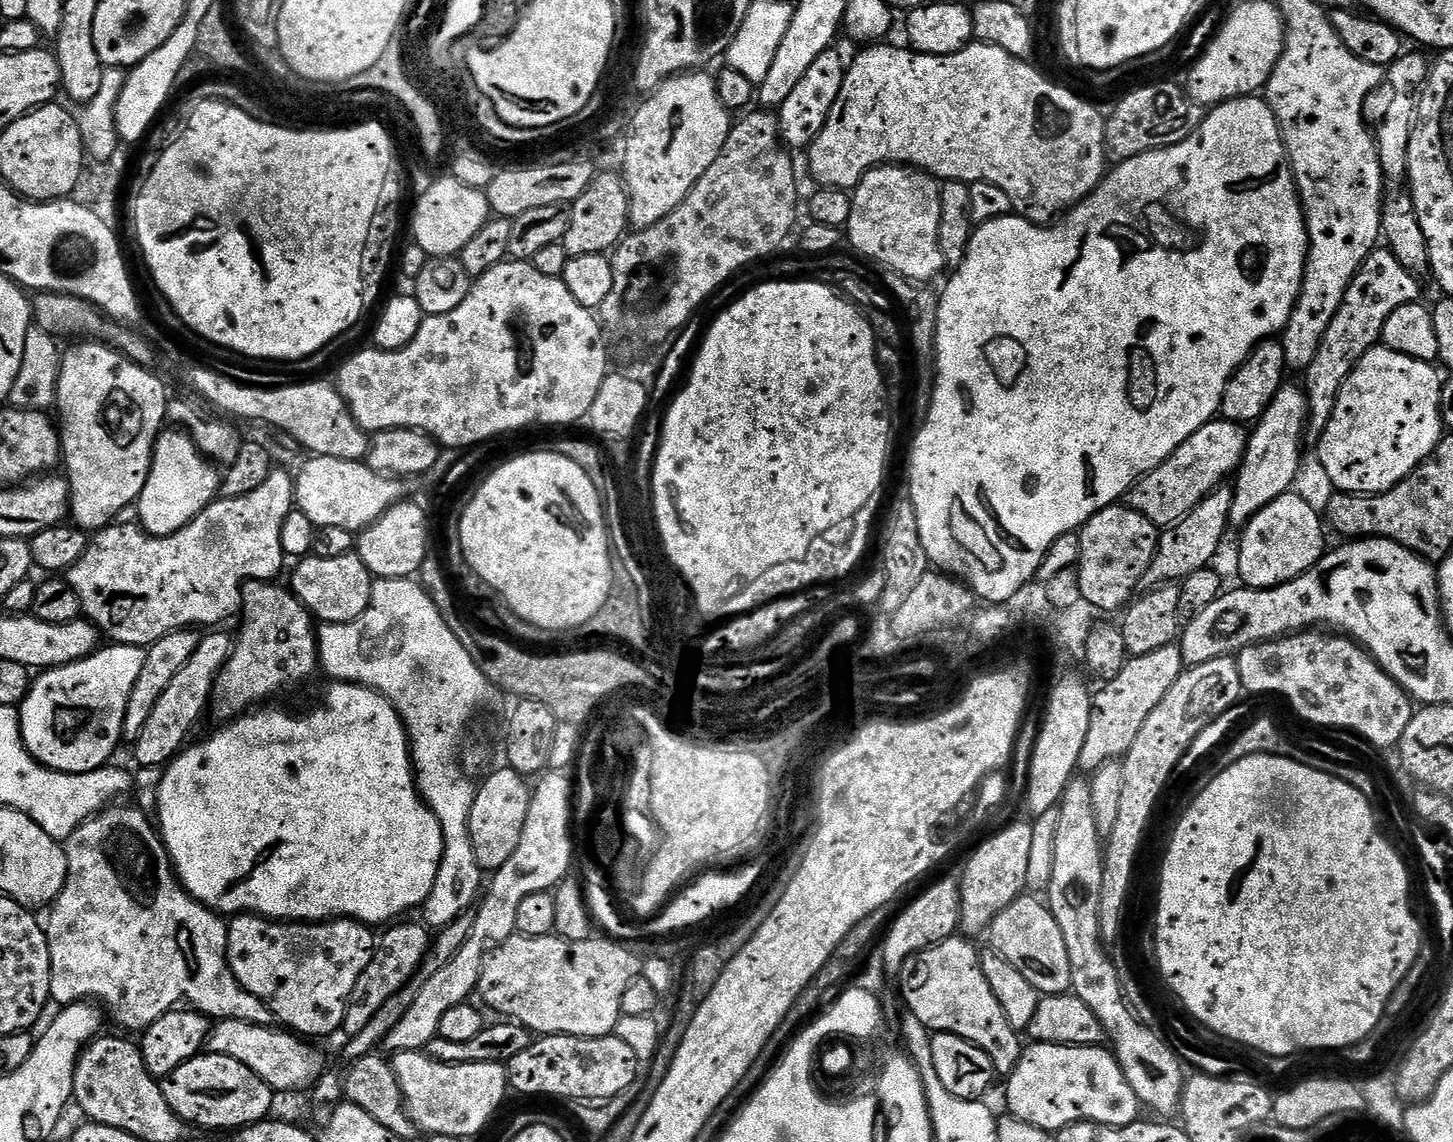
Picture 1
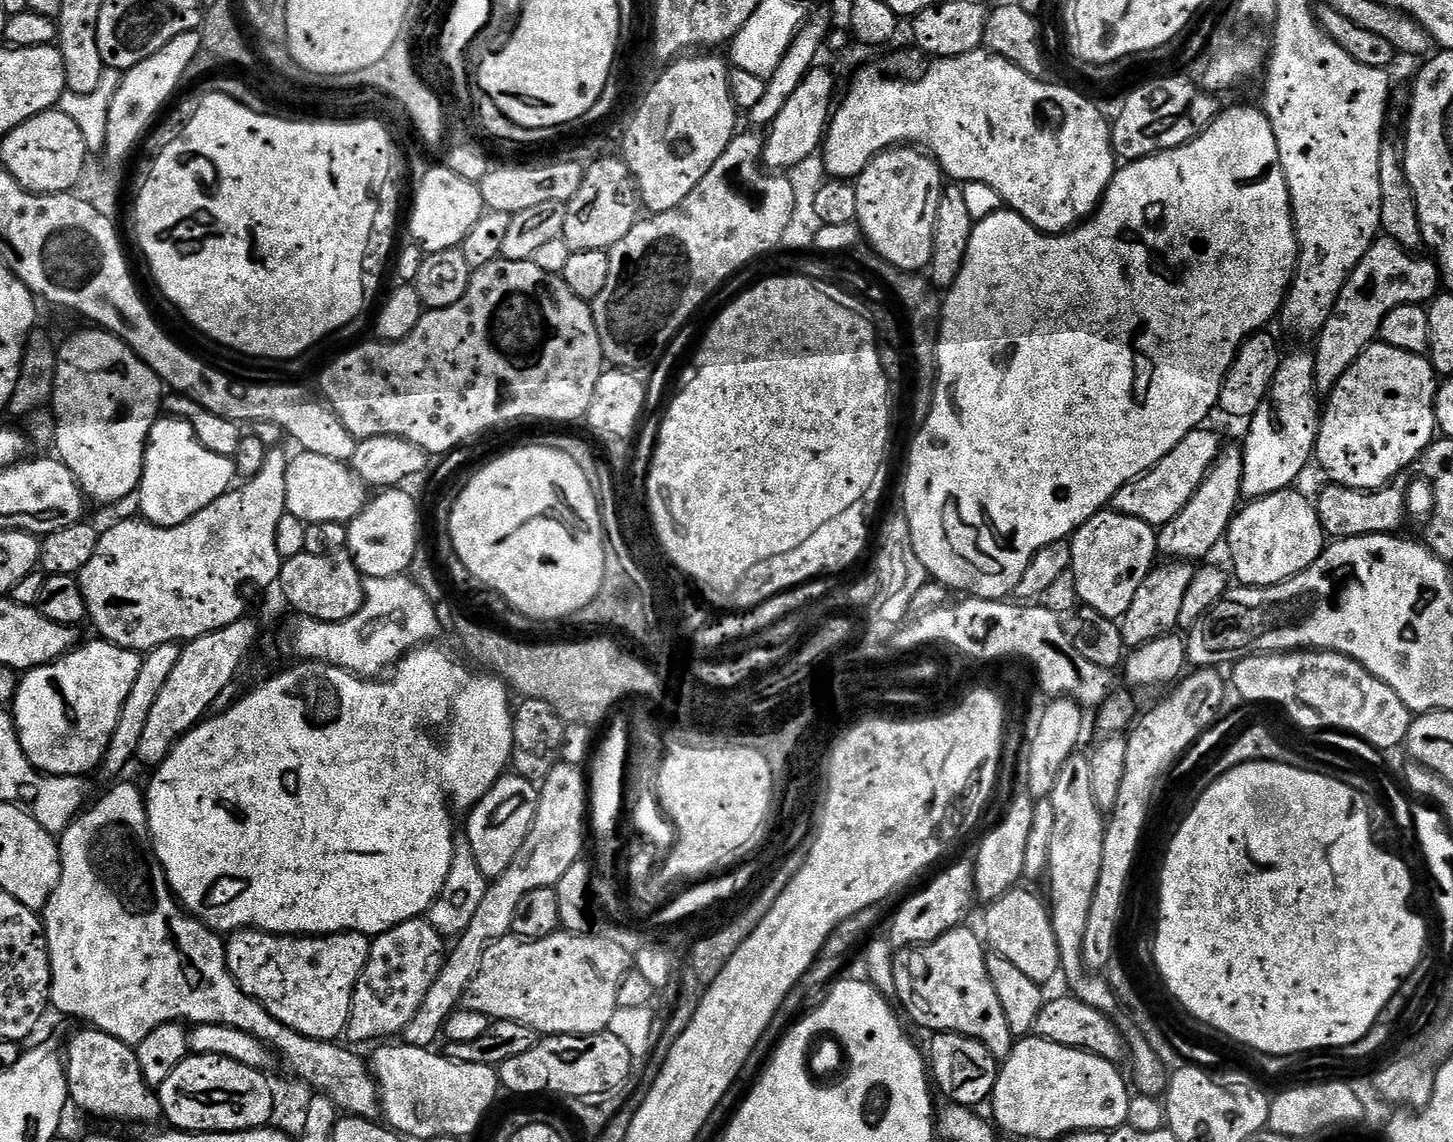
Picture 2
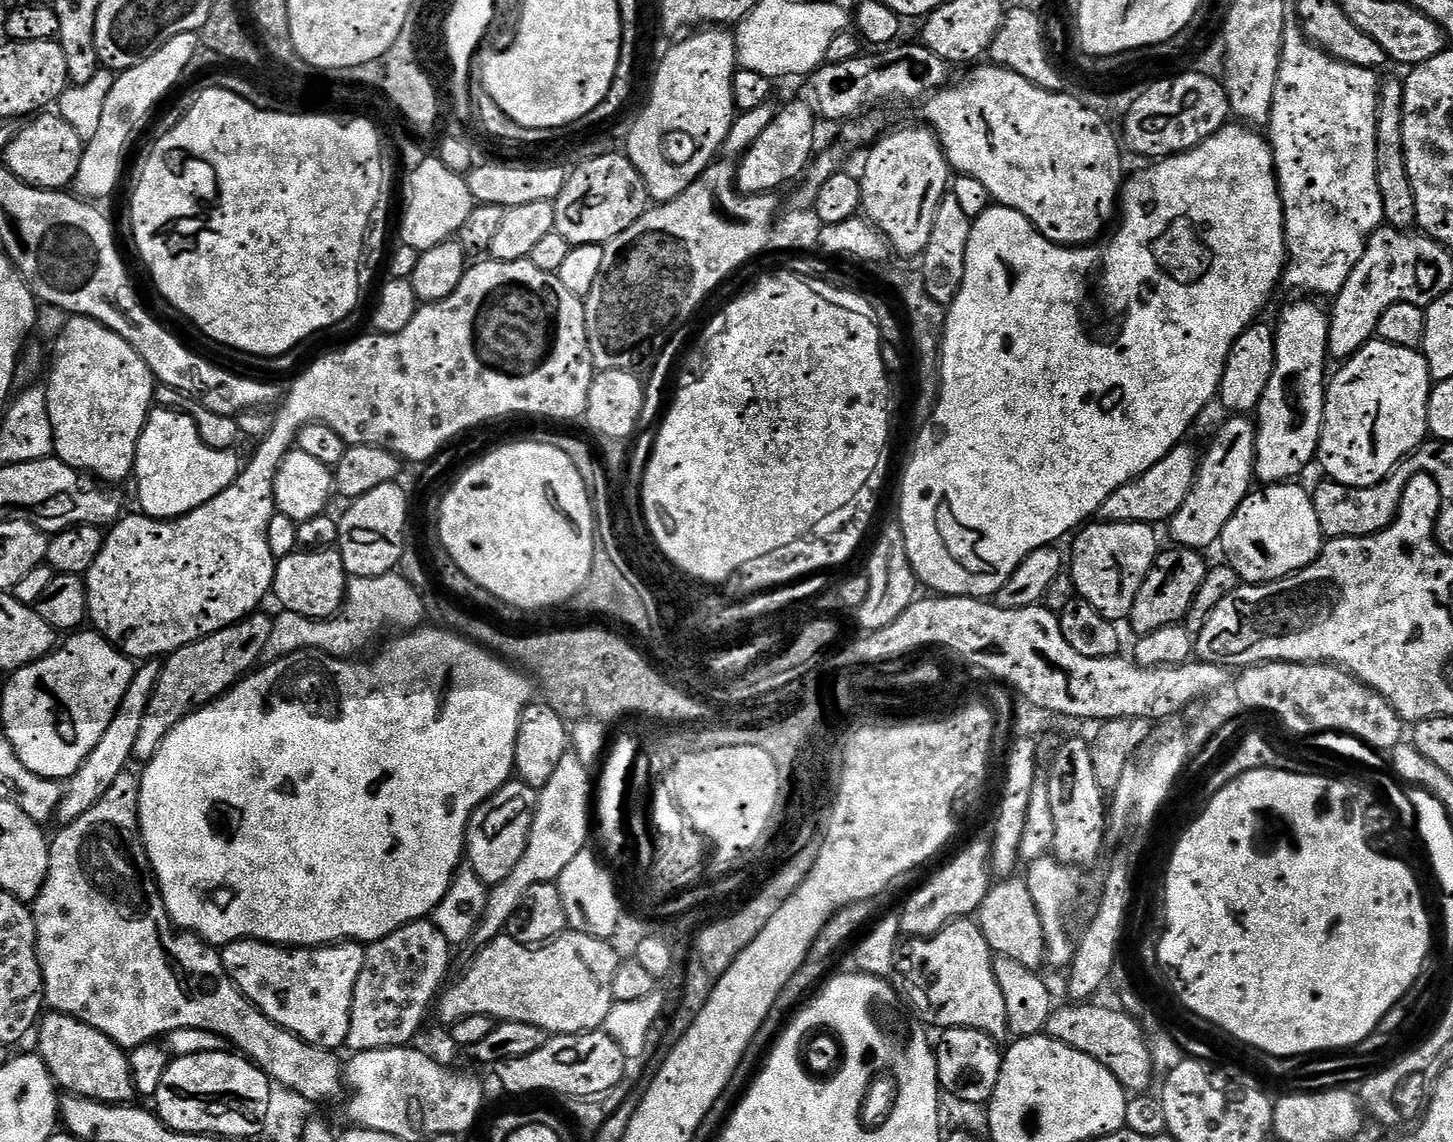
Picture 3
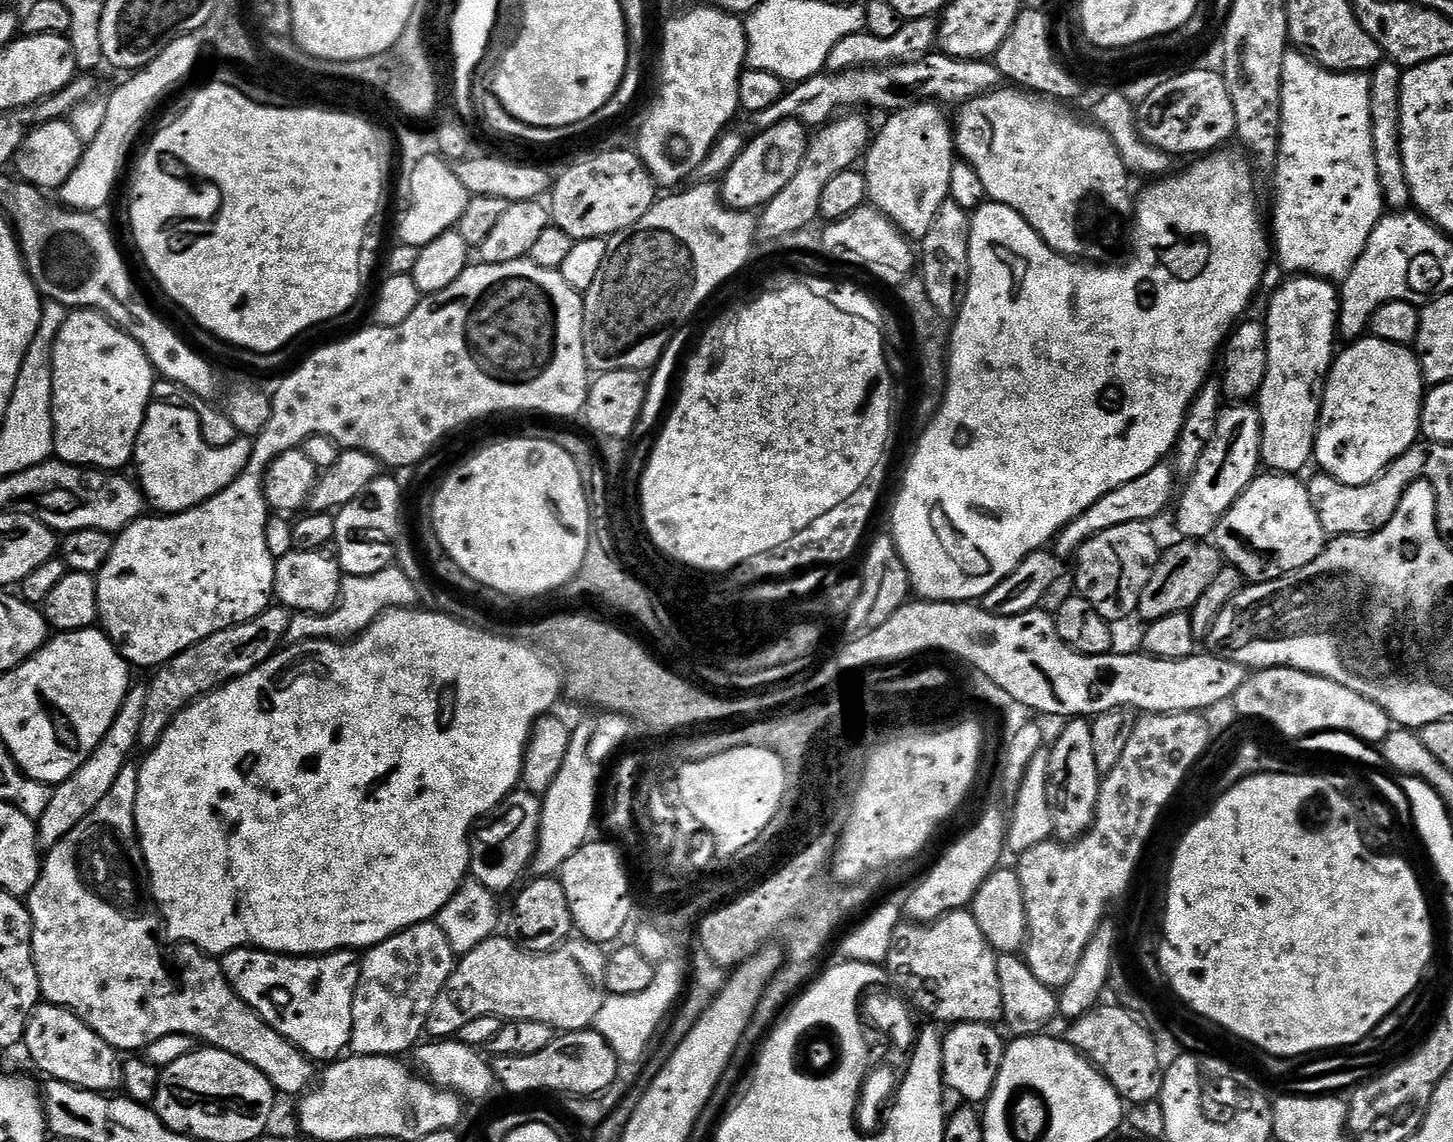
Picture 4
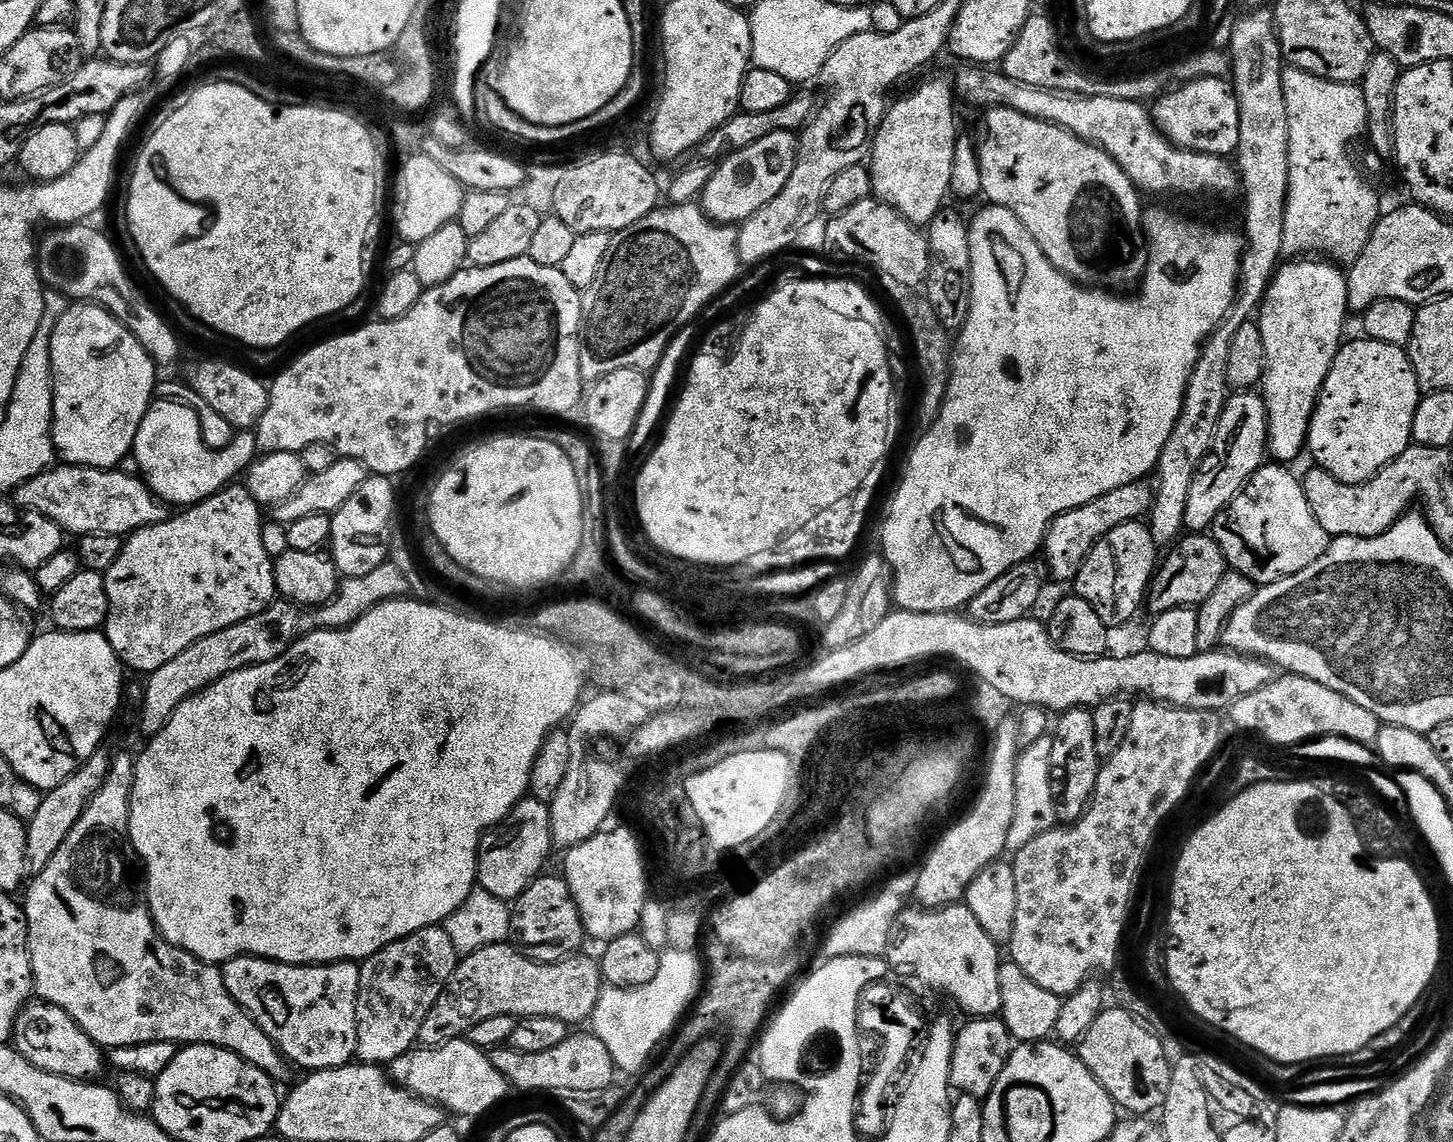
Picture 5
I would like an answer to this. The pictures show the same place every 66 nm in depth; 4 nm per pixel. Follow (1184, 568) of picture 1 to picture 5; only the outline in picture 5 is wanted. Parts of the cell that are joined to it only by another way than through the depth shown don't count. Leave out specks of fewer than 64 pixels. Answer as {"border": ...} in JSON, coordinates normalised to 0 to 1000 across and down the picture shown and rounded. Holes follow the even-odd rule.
{"border":[[[853,342],[846,346],[841,366],[838,370],[834,395],[826,405],[819,426],[815,454],[816,463],[818,467],[829,468],[833,463],[838,450],[841,450],[841,447],[845,444],[846,440],[855,429],[860,419],[871,405],[872,391],[873,363],[869,346],[864,342]]]}

